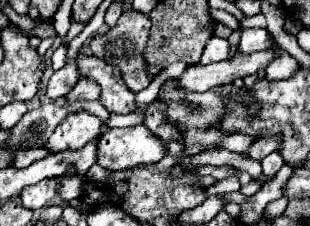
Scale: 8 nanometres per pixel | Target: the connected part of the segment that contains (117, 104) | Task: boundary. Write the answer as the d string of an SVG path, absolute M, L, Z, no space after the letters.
M82 52L76 54L76 64L78 72L84 78L92 78L100 88L100 102L102 106L112 112L112 114L130 114L134 112L134 92L128 90L128 86L122 82L120 70L110 66L108 62L96 58L96 56L86 56Z

